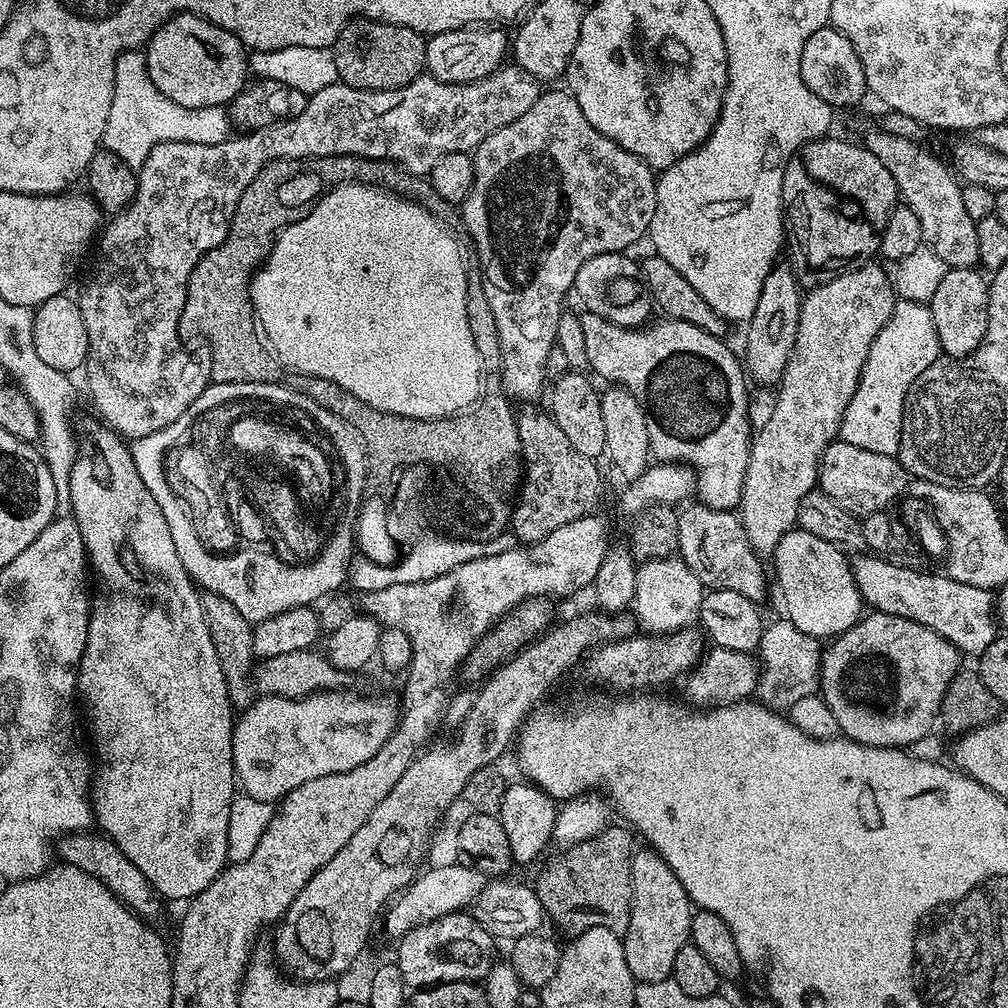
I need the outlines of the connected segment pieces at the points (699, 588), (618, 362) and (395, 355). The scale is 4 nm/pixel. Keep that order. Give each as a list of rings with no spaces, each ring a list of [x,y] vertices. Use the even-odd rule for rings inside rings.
[[[679,555],[657,556],[653,560],[643,561],[637,567],[636,593],[631,607],[636,608],[635,619],[643,627],[645,624],[649,633],[674,632],[691,625],[699,617],[705,591],[694,570],[690,570],[690,566],[686,566],[686,562]]]
[[[587,310],[581,311],[579,317],[583,333],[586,336],[586,354],[588,355],[587,367],[596,371],[602,379],[612,380],[608,382],[611,382],[613,385],[622,385],[622,387],[632,394],[641,404],[641,408],[645,412],[651,455],[655,457],[657,461],[684,464],[693,469],[696,475],[696,489],[694,492],[698,497],[699,503],[706,505],[707,508],[735,509],[737,505],[739,505],[742,486],[746,478],[746,462],[748,461],[748,445],[750,443],[750,428],[748,432],[748,388],[744,385],[746,372],[742,367],[741,361],[738,359],[737,353],[735,356],[735,354],[723,344],[725,341],[721,339],[721,337],[711,336],[710,333],[706,330],[702,330],[698,326],[690,326],[690,322],[660,318],[657,324],[648,322],[643,326],[637,326],[635,328],[623,328]]]
[[[342,184],[333,192],[328,192],[313,206],[311,212],[308,212],[298,222],[289,224],[277,235],[275,244],[272,245],[272,251],[269,252],[267,260],[263,265],[256,269],[256,274],[252,278],[252,311],[255,312],[257,320],[264,320],[267,328],[273,329],[278,338],[278,346],[281,354],[286,354],[286,358],[290,362],[295,362],[296,368],[308,368],[310,370],[319,370],[320,378],[326,378],[330,382],[334,382],[338,386],[342,386],[342,390],[346,390],[350,394],[354,394],[354,398],[358,398],[367,404],[375,404],[384,412],[390,414],[398,414],[405,416],[433,416],[434,410],[450,410],[457,408],[458,402],[466,402],[472,400],[474,394],[474,358],[478,352],[477,348],[472,348],[474,344],[474,334],[468,332],[468,319],[466,318],[466,306],[468,305],[468,291],[464,289],[464,268],[459,263],[459,256],[457,255],[457,247],[461,241],[457,237],[452,237],[447,232],[445,225],[437,220],[435,216],[414,202],[404,200],[400,196],[396,196],[393,192],[387,192],[384,188],[375,188],[374,186],[366,186],[365,184]]]

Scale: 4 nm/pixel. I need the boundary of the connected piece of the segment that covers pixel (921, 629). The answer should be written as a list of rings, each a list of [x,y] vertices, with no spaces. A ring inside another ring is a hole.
[[[875,610],[869,611],[856,621],[856,625],[843,629],[837,636],[840,637],[822,652],[819,691],[830,710],[834,710],[834,718],[838,718],[840,731],[847,739],[870,746],[907,749],[918,742],[922,734],[933,731],[942,698],[962,668],[960,649],[918,622]]]

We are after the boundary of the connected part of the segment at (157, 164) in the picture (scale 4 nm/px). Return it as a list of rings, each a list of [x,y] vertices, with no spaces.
[[[501,66],[491,76],[482,78],[473,84],[447,84],[427,74],[419,76],[419,78],[407,84],[404,88],[382,90],[381,92],[358,90],[339,82],[326,84],[317,87],[309,95],[306,102],[306,110],[302,110],[302,114],[291,116],[288,120],[279,120],[276,124],[271,124],[265,128],[254,128],[245,131],[243,134],[236,134],[240,136],[233,135],[220,144],[166,142],[165,144],[154,146],[154,150],[150,150],[146,162],[140,165],[138,169],[136,196],[128,203],[127,208],[123,208],[120,212],[115,213],[103,225],[102,235],[98,240],[98,244],[100,242],[100,249],[96,252],[96,261],[92,264],[92,273],[89,274],[88,281],[85,282],[80,296],[78,295],[82,321],[84,321],[89,334],[89,350],[86,363],[86,371],[88,370],[88,392],[92,395],[92,400],[96,403],[97,410],[100,411],[98,413],[99,419],[121,437],[127,438],[132,442],[139,442],[143,436],[155,436],[158,430],[170,426],[170,422],[179,420],[180,415],[208,387],[210,383],[209,365],[207,363],[199,364],[190,353],[184,352],[183,346],[180,345],[180,331],[182,331],[180,315],[186,302],[188,279],[194,270],[194,266],[200,261],[205,251],[218,246],[226,238],[228,227],[232,221],[232,215],[238,206],[238,198],[242,198],[246,186],[250,186],[250,182],[254,182],[254,178],[258,174],[258,170],[262,170],[262,166],[266,166],[275,160],[307,160],[317,156],[365,156],[366,158],[392,160],[396,164],[402,164],[404,167],[409,168],[411,172],[421,174],[431,173],[434,162],[438,162],[438,158],[442,158],[446,154],[454,154],[455,152],[471,153],[486,137],[494,134],[494,130],[498,130],[502,126],[510,126],[510,122],[514,122],[514,118],[522,118],[522,114],[526,114],[526,110],[530,110],[530,106],[534,106],[534,102],[540,97],[542,91],[536,77],[524,72],[523,69],[517,66],[508,67]]]

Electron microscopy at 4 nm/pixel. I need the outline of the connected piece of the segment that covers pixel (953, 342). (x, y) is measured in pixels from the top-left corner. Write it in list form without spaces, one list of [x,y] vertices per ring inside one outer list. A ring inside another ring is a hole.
[[[948,268],[932,296],[930,307],[941,353],[953,358],[970,356],[982,342],[988,325],[988,280],[985,273],[976,268]]]

